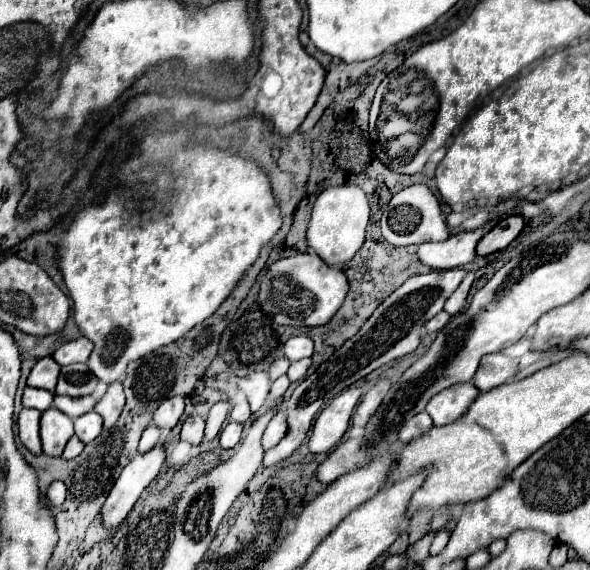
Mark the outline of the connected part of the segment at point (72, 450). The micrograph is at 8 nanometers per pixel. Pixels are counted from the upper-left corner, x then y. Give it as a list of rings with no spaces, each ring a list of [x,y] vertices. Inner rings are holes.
[[[72,436],[72,438],[68,440],[68,444],[66,444],[66,448],[64,448],[62,458],[64,458],[64,460],[72,460],[72,458],[76,458],[82,450],[84,450],[84,444],[82,444],[76,436]]]

